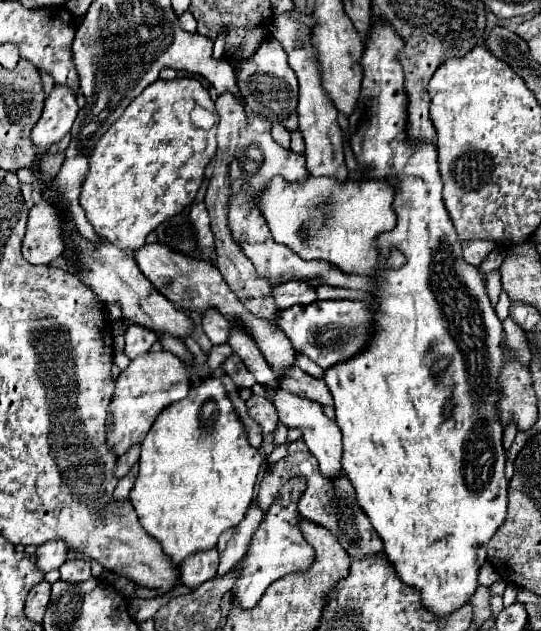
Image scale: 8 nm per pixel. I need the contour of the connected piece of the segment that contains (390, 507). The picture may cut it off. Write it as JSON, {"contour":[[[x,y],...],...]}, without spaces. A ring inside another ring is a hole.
{"contour":[[[373,19],[371,29],[365,37],[365,49],[361,55],[361,69],[363,69],[363,81],[361,81],[361,93],[357,99],[357,105],[353,113],[349,115],[349,137],[351,137],[351,149],[355,155],[355,161],[359,167],[365,167],[363,171],[357,171],[355,179],[375,179],[375,181],[385,181],[393,187],[393,211],[397,215],[397,225],[393,231],[381,233],[375,241],[377,251],[379,251],[379,269],[371,275],[373,289],[371,295],[373,299],[367,301],[367,309],[371,311],[373,317],[373,331],[369,345],[361,351],[361,355],[353,355],[353,359],[347,359],[345,363],[337,363],[337,367],[325,369],[325,383],[333,395],[335,401],[335,421],[343,433],[343,471],[351,479],[355,493],[357,493],[357,503],[365,511],[365,515],[371,519],[371,525],[379,533],[385,545],[385,555],[393,563],[399,579],[415,589],[421,591],[421,601],[423,605],[433,611],[435,615],[449,615],[457,607],[469,601],[469,597],[477,589],[477,573],[479,567],[487,561],[487,543],[493,537],[493,533],[501,527],[505,521],[505,511],[507,511],[507,479],[503,475],[505,469],[505,449],[503,449],[503,427],[497,423],[497,399],[501,399],[501,391],[497,391],[497,375],[501,373],[501,363],[503,361],[503,325],[499,317],[495,315],[495,309],[487,297],[485,291],[485,277],[479,267],[463,261],[463,251],[461,251],[461,239],[457,235],[457,229],[453,227],[453,221],[449,219],[449,213],[445,209],[441,189],[441,173],[437,167],[437,149],[433,143],[425,139],[411,139],[407,135],[407,93],[405,93],[405,79],[403,79],[403,67],[397,59],[397,55],[403,51],[403,39],[393,31],[391,23],[385,19]],[[393,249],[405,255],[405,265],[399,269],[385,269],[387,259],[391,257]],[[449,359],[449,365],[445,371],[435,371],[433,365],[437,361]],[[453,403],[451,415],[445,417],[445,405]]]}

